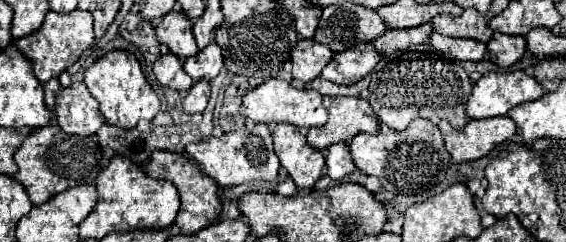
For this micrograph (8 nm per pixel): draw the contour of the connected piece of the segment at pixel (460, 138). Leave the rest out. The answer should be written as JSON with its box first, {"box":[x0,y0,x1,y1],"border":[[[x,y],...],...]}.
{"box":[439,117,517,163],"border":[[[505,117],[493,119],[471,119],[465,129],[453,129],[447,121],[439,123],[439,131],[445,137],[445,147],[451,153],[453,163],[475,161],[487,155],[495,145],[511,139],[517,133],[515,123]]]}

